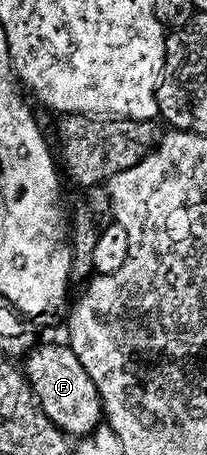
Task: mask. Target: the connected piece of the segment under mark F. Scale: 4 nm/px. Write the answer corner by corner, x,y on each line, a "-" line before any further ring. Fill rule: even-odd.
37,343
32,351
23,357
22,371
28,377
28,384
46,418
50,418
50,422
58,425
69,437
83,438
101,427
102,405
98,390
90,374
86,374
86,370
75,357
74,350
69,348
67,343

